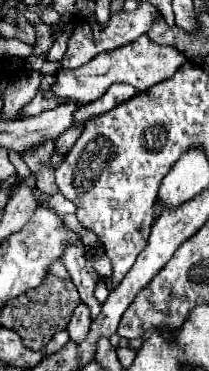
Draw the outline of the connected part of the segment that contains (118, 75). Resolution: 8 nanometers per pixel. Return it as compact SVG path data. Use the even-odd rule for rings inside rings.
M140 36L126 46L94 56L90 62L86 62L80 68L74 68L74 70L60 68L54 74L56 82L52 84L50 92L54 94L54 98L62 98L66 102L76 102L82 106L82 104L90 104L98 100L110 88L110 84L116 84L116 82L126 82L138 90L146 90L154 86L154 82L174 74L174 70L178 70L182 62L186 62L186 58L176 48L160 46L160 44L154 44L148 36Z

